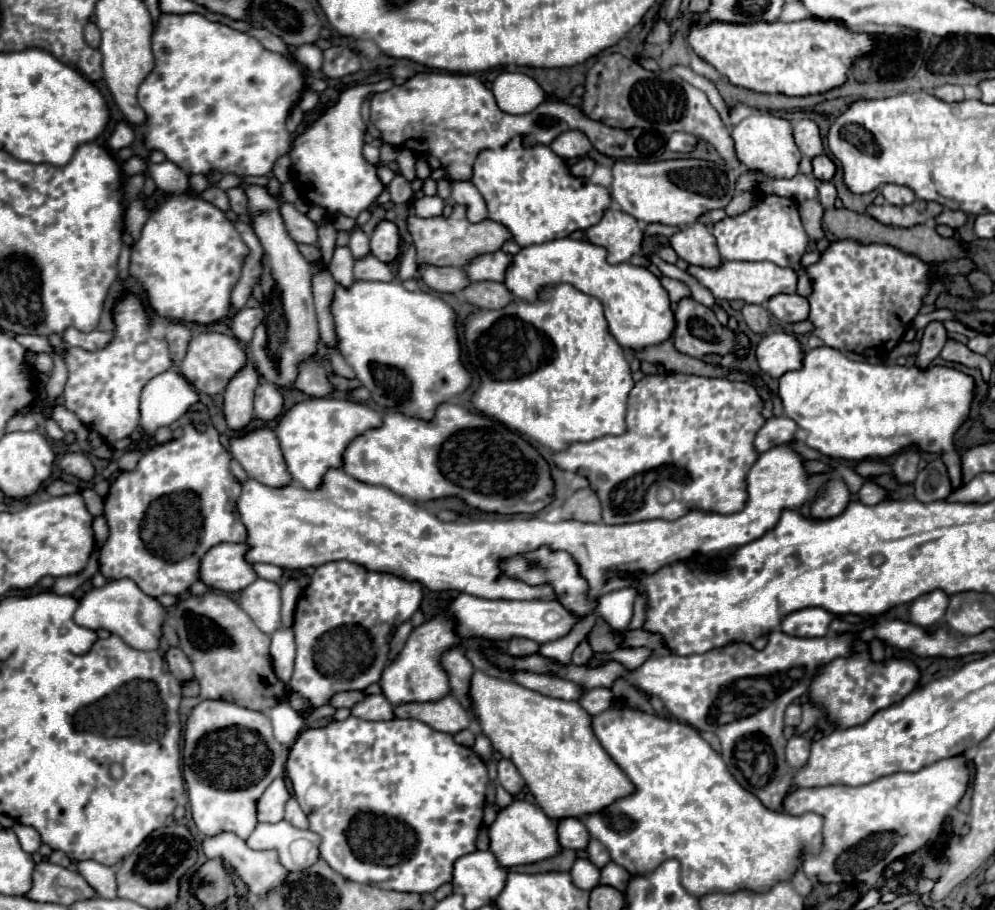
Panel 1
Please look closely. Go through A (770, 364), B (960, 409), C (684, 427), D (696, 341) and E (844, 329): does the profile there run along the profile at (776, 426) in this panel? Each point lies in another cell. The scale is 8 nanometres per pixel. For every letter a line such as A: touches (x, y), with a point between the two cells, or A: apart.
A: apart
B: touches (794, 420)
C: touches (755, 436)
D: apart
E: apart

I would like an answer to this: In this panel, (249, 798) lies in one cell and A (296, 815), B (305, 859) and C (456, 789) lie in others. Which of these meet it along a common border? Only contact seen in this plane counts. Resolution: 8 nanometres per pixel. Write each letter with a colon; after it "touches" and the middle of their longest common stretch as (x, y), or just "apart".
A: apart
B: touches (251, 832)
C: touches (286, 761)

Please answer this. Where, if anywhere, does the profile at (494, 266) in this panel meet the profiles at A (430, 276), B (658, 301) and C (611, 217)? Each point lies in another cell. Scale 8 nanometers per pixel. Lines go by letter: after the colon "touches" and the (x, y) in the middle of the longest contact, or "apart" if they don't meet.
A: touches (467, 276)
B: touches (506, 268)
C: apart

